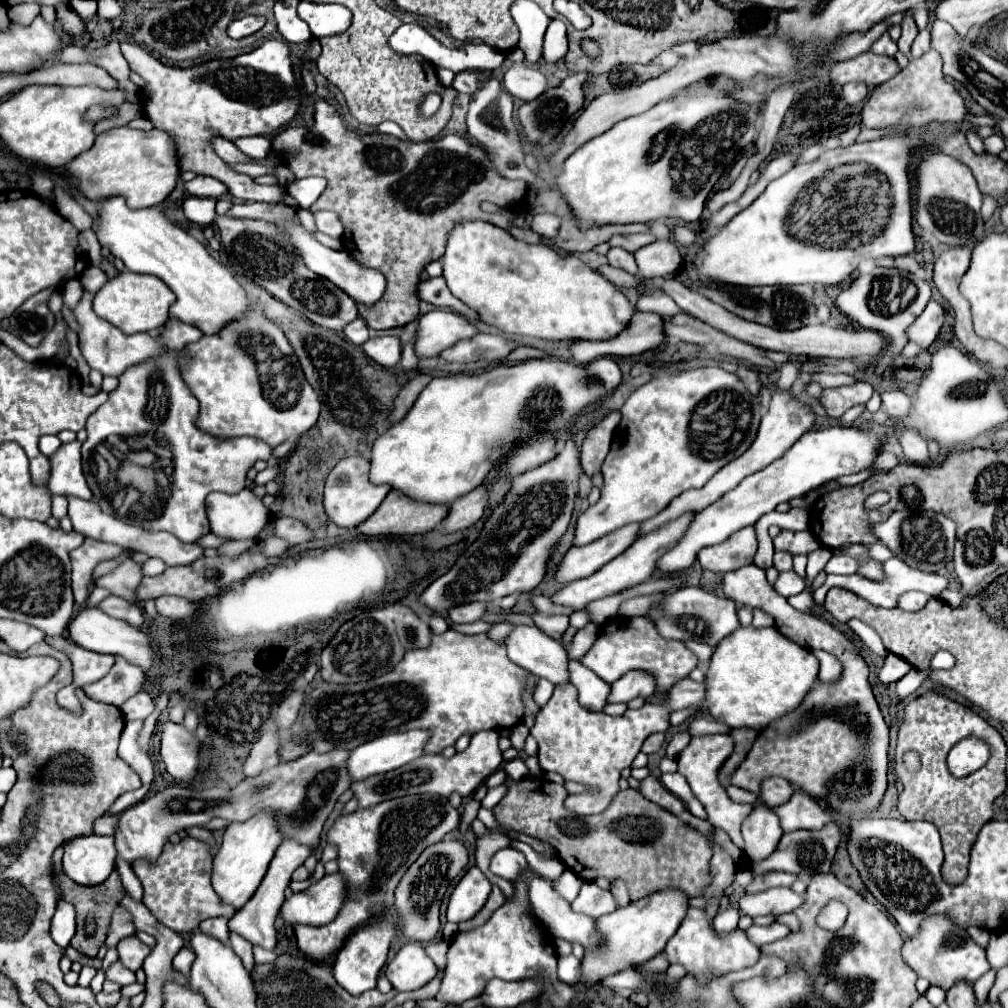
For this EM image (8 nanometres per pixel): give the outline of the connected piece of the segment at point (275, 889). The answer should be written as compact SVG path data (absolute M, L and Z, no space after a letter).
M286 838L286 840L278 846L276 858L272 860L272 864L270 864L270 868L268 868L268 872L266 872L260 888L256 890L254 898L252 898L244 908L240 908L234 918L228 920L228 928L230 928L232 932L244 936L250 944L256 944L256 946L262 946L262 948L272 950L272 948L276 946L276 926L274 926L274 922L276 922L276 916L278 916L280 906L282 906L282 902L284 902L284 892L286 892L286 886L288 886L288 882L290 882L290 876L292 876L292 872L296 870L296 866L304 864L304 860L306 860L312 852L314 852L314 848L310 848L310 846L306 846L306 844L300 844L300 842L296 842L294 838Z

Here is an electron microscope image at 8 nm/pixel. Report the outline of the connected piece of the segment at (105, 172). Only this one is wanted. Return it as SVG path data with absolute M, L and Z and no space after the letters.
M128 126L112 128L96 136L94 146L74 158L68 172L80 180L86 198L102 202L106 196L124 196L132 208L162 204L180 180L180 152L172 136L164 130L134 130Z

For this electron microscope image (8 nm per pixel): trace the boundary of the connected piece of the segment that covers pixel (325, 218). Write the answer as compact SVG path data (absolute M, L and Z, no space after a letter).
M320 212L320 214L314 214L314 218L316 218L316 226L318 226L320 232L340 240L340 236L344 232L344 226L342 226L342 220L340 220L338 214L334 214L334 212Z

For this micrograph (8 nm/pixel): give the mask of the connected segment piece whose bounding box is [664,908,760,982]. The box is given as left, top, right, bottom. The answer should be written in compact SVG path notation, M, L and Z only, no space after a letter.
M698 908L688 910L682 926L678 928L678 934L668 940L664 954L668 956L670 964L682 964L688 970L688 974L694 974L700 982L710 982L728 972L748 968L748 966L756 964L760 958L760 950L748 942L744 930L736 928L732 934L720 938L712 930L712 926L706 918L706 912L698 910Z

